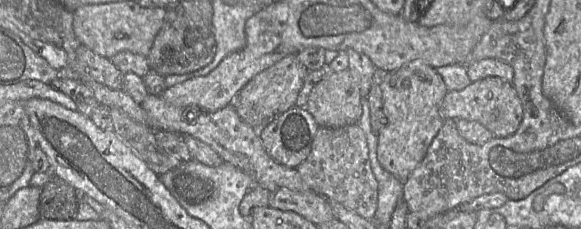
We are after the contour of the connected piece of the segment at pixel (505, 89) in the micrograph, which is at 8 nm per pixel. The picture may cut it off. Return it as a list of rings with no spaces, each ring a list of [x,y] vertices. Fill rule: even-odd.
[[[487,77],[471,82],[459,91],[448,91],[440,105],[443,119],[466,119],[477,121],[490,130],[494,137],[513,135],[523,119],[523,107],[513,83],[499,77]]]

